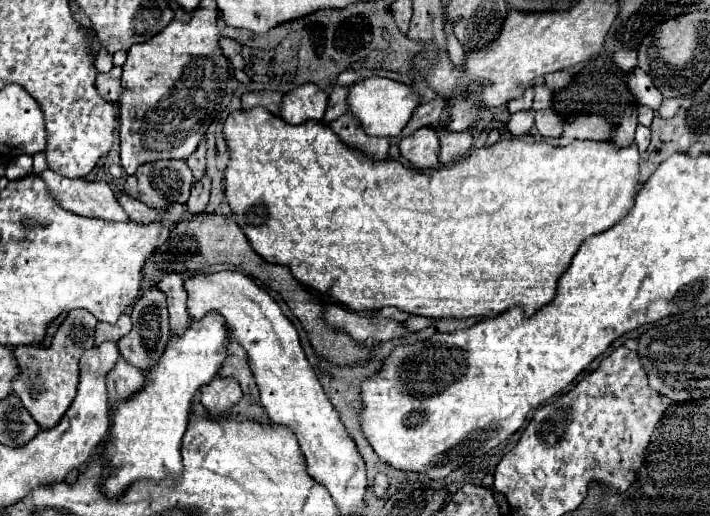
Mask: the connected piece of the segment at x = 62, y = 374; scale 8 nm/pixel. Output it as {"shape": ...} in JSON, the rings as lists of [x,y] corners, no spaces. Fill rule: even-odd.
{"shape":[[[74,310],[68,314],[68,318],[64,320],[64,324],[58,328],[56,336],[52,338],[52,344],[46,348],[34,348],[34,346],[22,346],[22,348],[14,348],[16,352],[16,360],[22,368],[22,376],[18,376],[18,380],[14,382],[14,392],[18,394],[18,398],[22,400],[24,408],[32,414],[32,418],[42,426],[42,428],[54,428],[62,416],[66,414],[66,410],[70,408],[76,390],[78,390],[78,378],[80,378],[80,356],[88,350],[94,348],[94,328],[96,328],[98,320],[86,312],[86,310]]]}

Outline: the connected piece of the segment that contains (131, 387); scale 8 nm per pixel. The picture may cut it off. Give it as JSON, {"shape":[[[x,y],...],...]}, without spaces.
{"shape":[[[118,360],[118,364],[114,366],[114,370],[106,376],[106,384],[108,384],[108,396],[110,396],[110,404],[116,404],[120,400],[128,400],[130,396],[134,396],[138,390],[144,388],[148,378],[144,372],[140,372],[138,368],[126,364],[126,360]]]}

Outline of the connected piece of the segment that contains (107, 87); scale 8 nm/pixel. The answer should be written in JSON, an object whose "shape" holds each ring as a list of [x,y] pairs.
{"shape":[[[114,66],[110,72],[98,74],[98,78],[96,78],[96,86],[102,92],[102,96],[108,96],[108,100],[112,100],[112,102],[116,102],[122,94],[120,76],[122,76],[122,68]]]}

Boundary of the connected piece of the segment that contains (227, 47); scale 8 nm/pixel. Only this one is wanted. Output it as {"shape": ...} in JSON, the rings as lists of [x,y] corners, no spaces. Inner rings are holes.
{"shape":[[[222,38],[220,40],[220,48],[222,48],[222,54],[234,64],[234,68],[244,68],[244,60],[240,56],[240,44],[232,38]]]}

